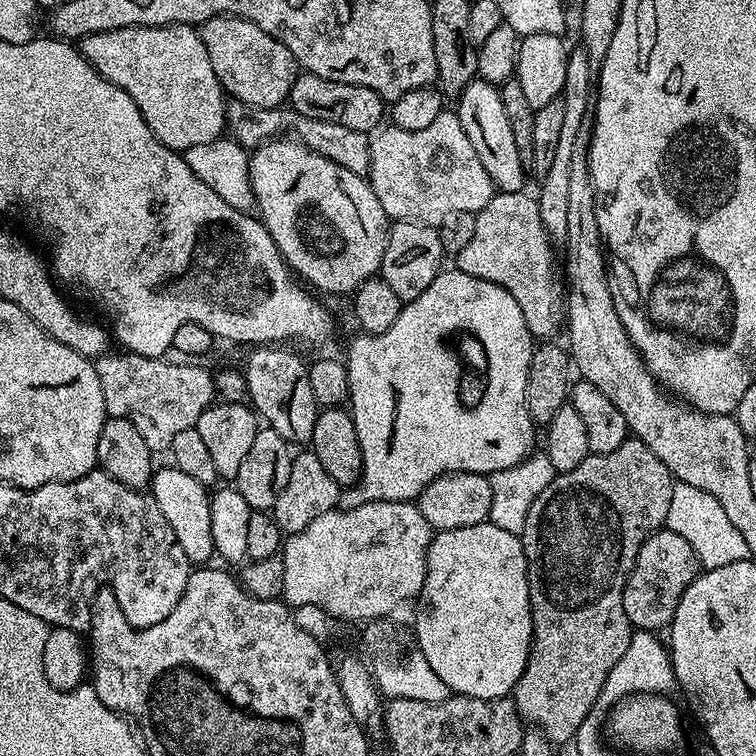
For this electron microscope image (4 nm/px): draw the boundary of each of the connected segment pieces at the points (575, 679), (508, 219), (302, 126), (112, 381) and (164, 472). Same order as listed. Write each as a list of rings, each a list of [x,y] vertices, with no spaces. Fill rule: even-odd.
[[[629,438],[610,454],[590,454],[574,470],[559,473],[534,498],[526,514],[526,526],[519,537],[528,563],[532,649],[516,683],[514,699],[525,725],[541,728],[553,745],[575,741],[578,726],[586,722],[586,714],[602,694],[606,674],[630,646],[634,629],[622,610],[622,594],[642,542],[666,525],[673,485],[670,470],[640,440]]]
[[[497,191],[486,202],[481,212],[476,213],[474,222],[474,238],[462,250],[455,253],[455,267],[459,271],[470,274],[474,278],[482,278],[486,282],[494,282],[510,294],[514,294],[514,302],[522,309],[522,318],[526,318],[526,326],[533,338],[552,338],[562,328],[562,284],[556,281],[558,276],[558,260],[552,257],[553,241],[550,239],[546,226],[542,226],[542,214],[538,214],[536,196],[527,191]]]
[[[229,99],[225,103],[225,129],[238,145],[246,150],[260,147],[270,139],[275,139],[288,130],[305,144],[308,149],[323,157],[330,158],[332,162],[338,162],[345,166],[351,173],[367,175],[369,168],[369,146],[371,144],[369,135],[365,132],[347,129],[334,122],[323,122],[314,118],[306,118],[299,115],[291,108],[262,108],[250,106],[240,100]]]
[[[105,354],[95,361],[98,382],[102,382],[102,398],[106,402],[108,416],[126,418],[130,422],[134,422],[138,434],[142,434],[146,446],[154,454],[160,454],[163,448],[164,451],[171,449],[174,434],[178,434],[178,430],[196,427],[198,418],[202,418],[202,414],[213,404],[214,397],[217,395],[216,387],[213,384],[213,373],[199,368],[199,363],[171,364],[167,358],[131,354],[112,355]]]
[[[175,466],[167,467],[157,467],[153,471],[150,494],[154,502],[158,502],[158,510],[162,510],[166,522],[170,522],[170,530],[174,530],[174,538],[178,538],[178,546],[182,546],[188,561],[196,566],[203,565],[214,556],[209,489],[196,479],[182,474],[182,470],[178,470]]]

